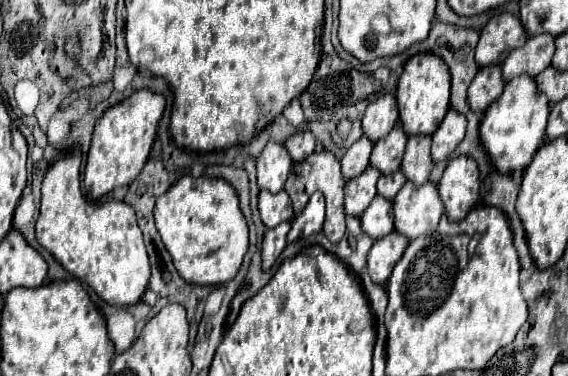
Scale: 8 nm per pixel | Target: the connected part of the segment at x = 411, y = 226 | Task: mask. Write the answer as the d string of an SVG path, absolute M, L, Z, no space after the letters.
M405 182L405 186L393 198L395 230L405 234L409 240L431 234L443 212L445 206L439 198L437 184L433 182L425 182L423 186Z

